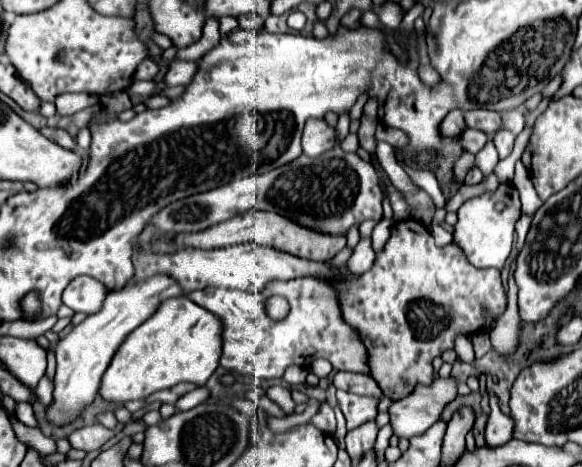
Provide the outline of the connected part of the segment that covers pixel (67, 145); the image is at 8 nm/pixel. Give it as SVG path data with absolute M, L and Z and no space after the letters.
M45 127L45 129L41 129L41 135L45 135L47 139L51 139L53 143L61 145L63 149L69 149L69 151L75 149L75 139L73 139L67 131L63 131L63 129L51 129L51 127Z

